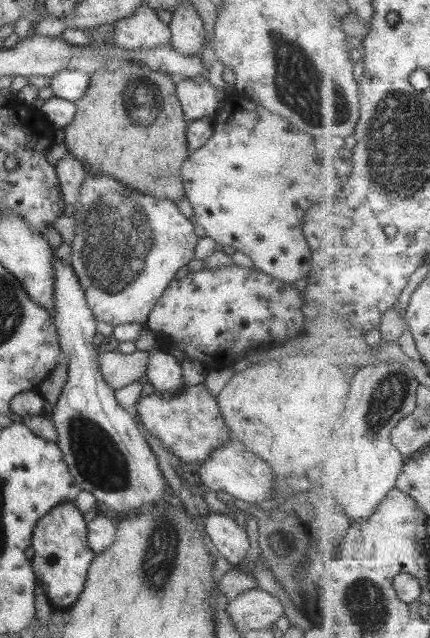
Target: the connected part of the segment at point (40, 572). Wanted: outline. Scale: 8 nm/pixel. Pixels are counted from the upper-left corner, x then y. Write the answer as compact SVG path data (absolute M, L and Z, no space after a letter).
M73 501L56 504L37 520L32 529L30 546L34 553L30 561L35 583L43 589L43 594L51 606L66 611L77 600L86 581L87 569L96 555L87 544L87 525L83 513Z

